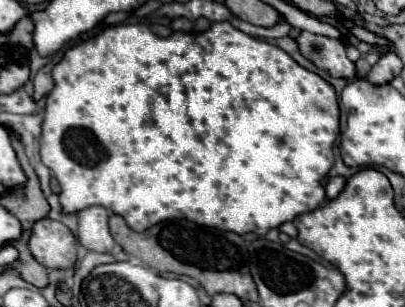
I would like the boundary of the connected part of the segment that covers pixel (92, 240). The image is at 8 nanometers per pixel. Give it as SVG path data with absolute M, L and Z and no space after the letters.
M92 206L78 212L78 240L86 250L108 252L114 248L114 238L108 230L108 210Z

